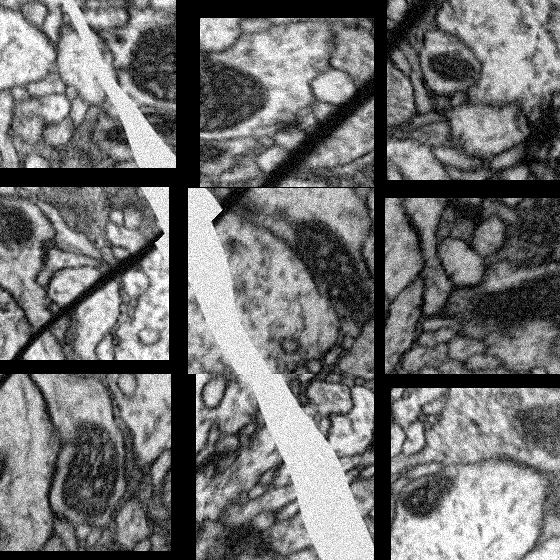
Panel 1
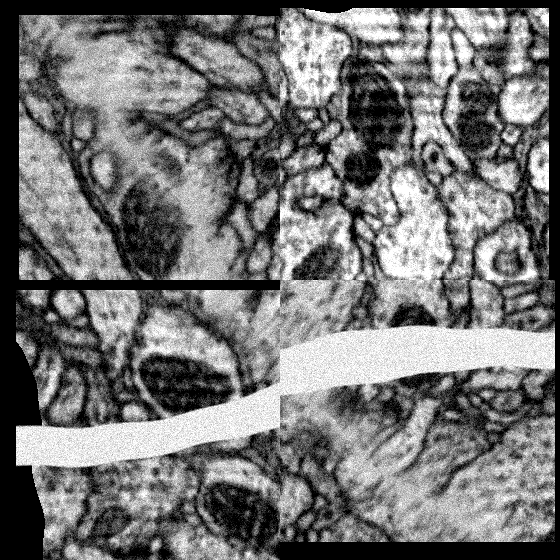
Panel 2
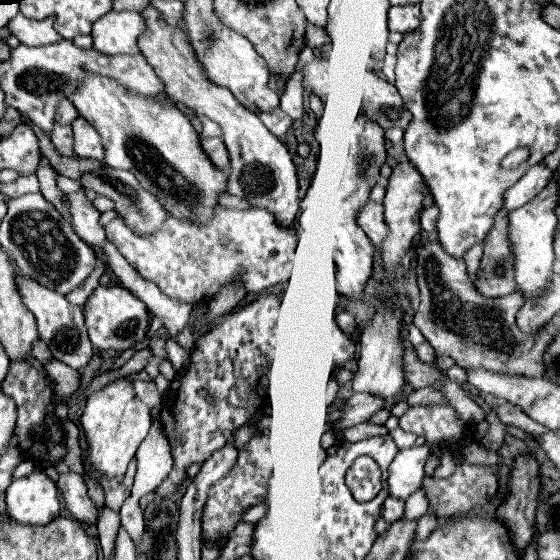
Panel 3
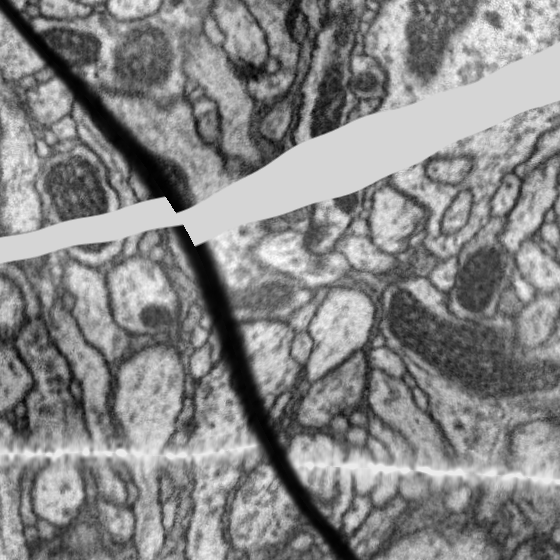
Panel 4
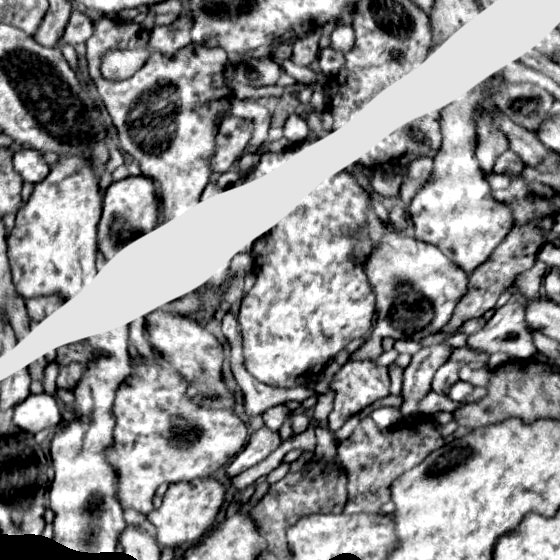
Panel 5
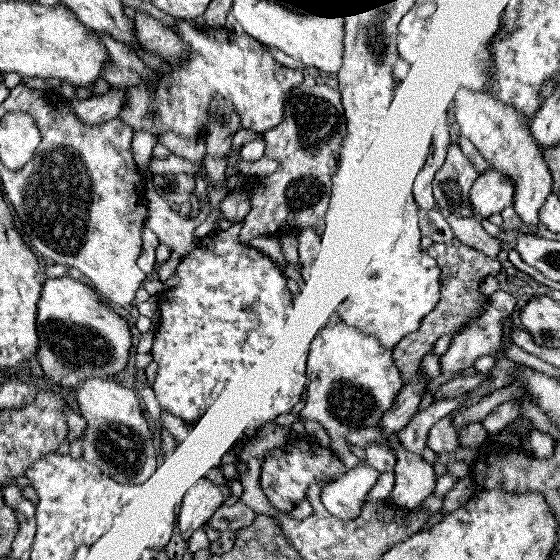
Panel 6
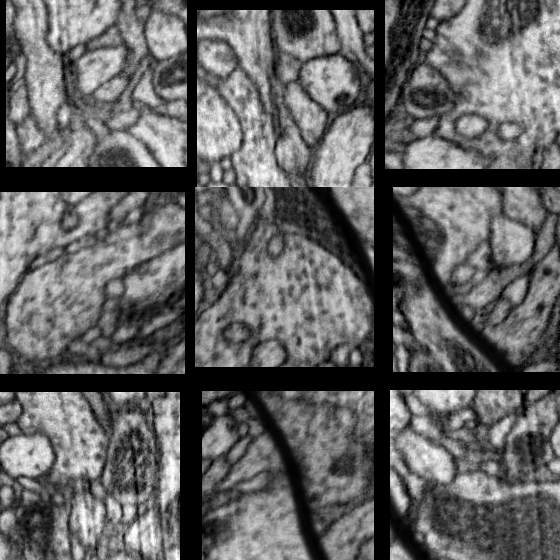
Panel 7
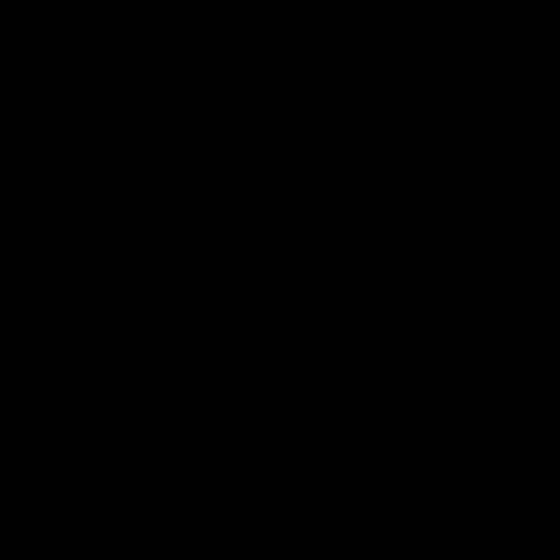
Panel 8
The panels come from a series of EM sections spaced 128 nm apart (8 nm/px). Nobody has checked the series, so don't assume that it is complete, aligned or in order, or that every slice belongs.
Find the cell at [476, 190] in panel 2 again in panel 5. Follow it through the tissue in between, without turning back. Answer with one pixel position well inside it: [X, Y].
[533, 218]

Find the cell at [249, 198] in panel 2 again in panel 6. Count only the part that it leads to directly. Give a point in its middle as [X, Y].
[172, 165]

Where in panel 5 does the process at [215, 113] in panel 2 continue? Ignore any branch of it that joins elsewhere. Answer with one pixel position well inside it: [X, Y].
[169, 40]

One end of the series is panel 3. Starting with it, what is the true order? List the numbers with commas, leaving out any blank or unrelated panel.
3, 4, 7, 1, 5, 6, 2

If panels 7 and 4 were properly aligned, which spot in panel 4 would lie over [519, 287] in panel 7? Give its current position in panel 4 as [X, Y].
[263, 81]

